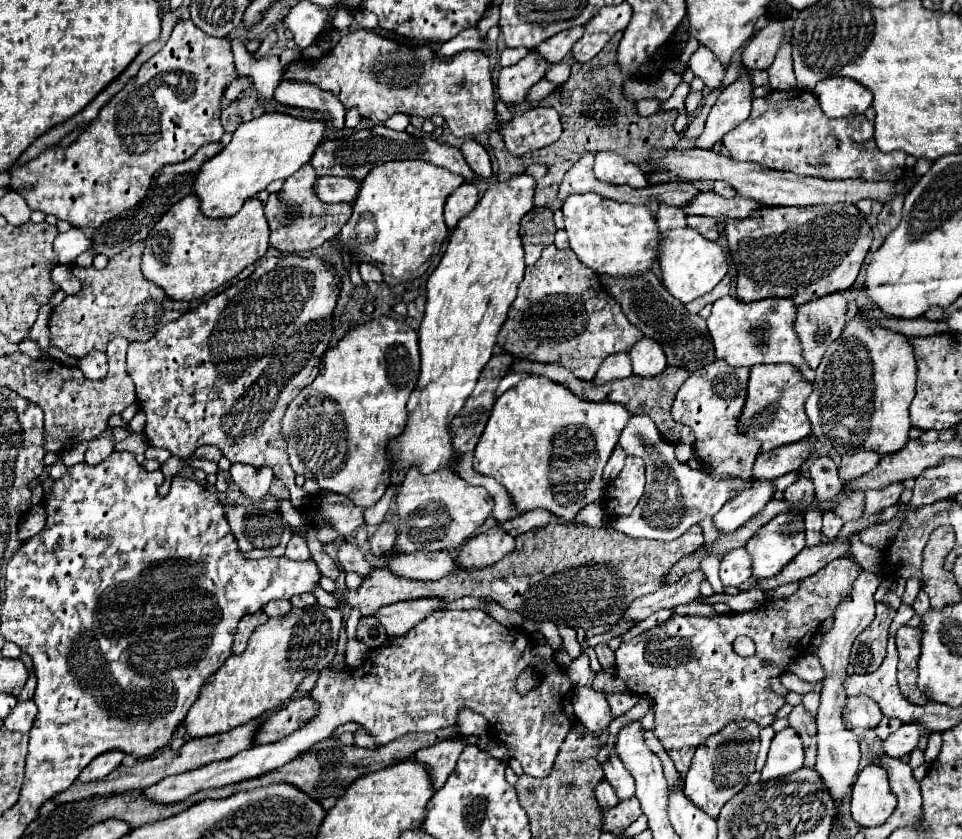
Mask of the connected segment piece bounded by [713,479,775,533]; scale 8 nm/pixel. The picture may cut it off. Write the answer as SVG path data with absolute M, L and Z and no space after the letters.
M757 479L754 486L728 501L713 517L713 525L723 531L731 533L737 525L745 523L757 515L775 493L775 479Z

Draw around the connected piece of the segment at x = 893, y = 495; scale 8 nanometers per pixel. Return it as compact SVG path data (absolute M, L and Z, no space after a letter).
M891 483L891 485L887 485L885 489L879 489L879 491L867 491L865 493L865 513L863 513L863 517L869 517L871 513L879 513L885 507L897 505L901 491L903 491L903 483Z

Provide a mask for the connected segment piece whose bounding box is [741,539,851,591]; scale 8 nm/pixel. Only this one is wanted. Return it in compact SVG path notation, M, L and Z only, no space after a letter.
M833 539L833 541L825 541L825 543L819 543L819 545L813 545L813 547L805 547L799 557L795 557L783 571L781 575L777 577L771 577L771 579L761 579L757 581L755 577L749 579L749 583L745 581L741 585L741 591L753 587L753 585L761 585L765 591L777 587L777 585L783 585L783 583L793 583L793 581L799 581L803 577L809 577L813 573L817 573L819 569L823 569L827 563L831 563L833 559L839 559L839 557L845 557L851 549L851 541L849 539Z

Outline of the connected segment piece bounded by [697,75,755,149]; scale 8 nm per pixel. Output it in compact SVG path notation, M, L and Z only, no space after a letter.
M741 75L733 85L725 87L715 105L711 107L711 113L707 117L705 129L697 139L697 145L701 149L711 149L717 139L721 139L733 125L739 125L739 121L745 121L751 113L751 101L753 101L753 83L749 75Z

